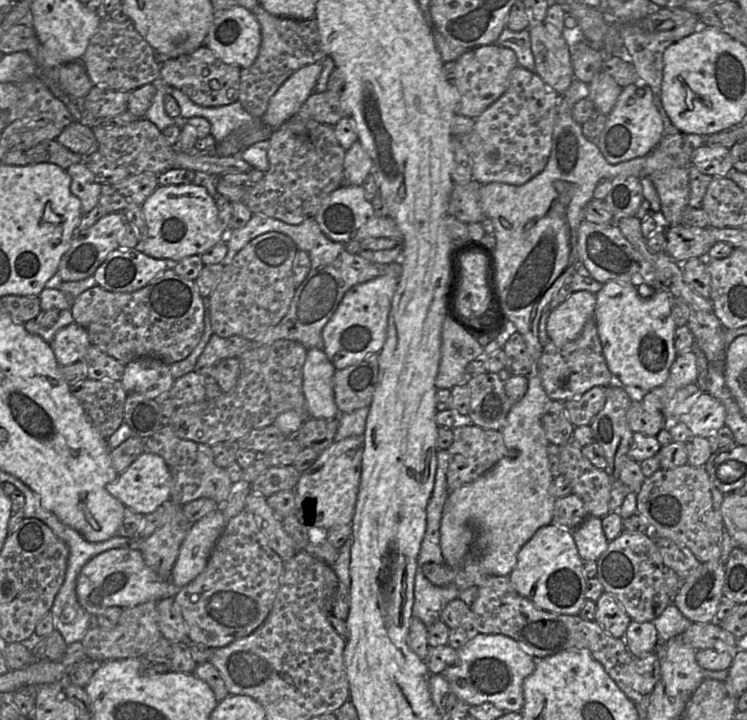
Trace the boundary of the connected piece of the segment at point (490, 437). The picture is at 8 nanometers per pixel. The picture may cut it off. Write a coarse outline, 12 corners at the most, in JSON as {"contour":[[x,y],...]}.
{"contour":[[453,428],[448,494],[507,454],[500,430]]}

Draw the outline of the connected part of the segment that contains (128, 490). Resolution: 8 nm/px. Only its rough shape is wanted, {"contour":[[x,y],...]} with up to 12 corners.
{"contour":[[143,452],[108,492],[147,515],[170,501],[164,459]]}

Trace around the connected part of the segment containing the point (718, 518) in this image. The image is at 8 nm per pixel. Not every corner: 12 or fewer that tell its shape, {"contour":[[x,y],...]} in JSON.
{"contour":[[704,467],[657,470],[637,496],[656,535],[719,560],[721,493]]}

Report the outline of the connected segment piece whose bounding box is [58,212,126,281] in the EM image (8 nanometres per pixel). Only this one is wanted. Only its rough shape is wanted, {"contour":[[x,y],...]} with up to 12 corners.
{"contour":[[124,212],[76,232],[62,256],[62,281],[93,276],[115,249]]}

